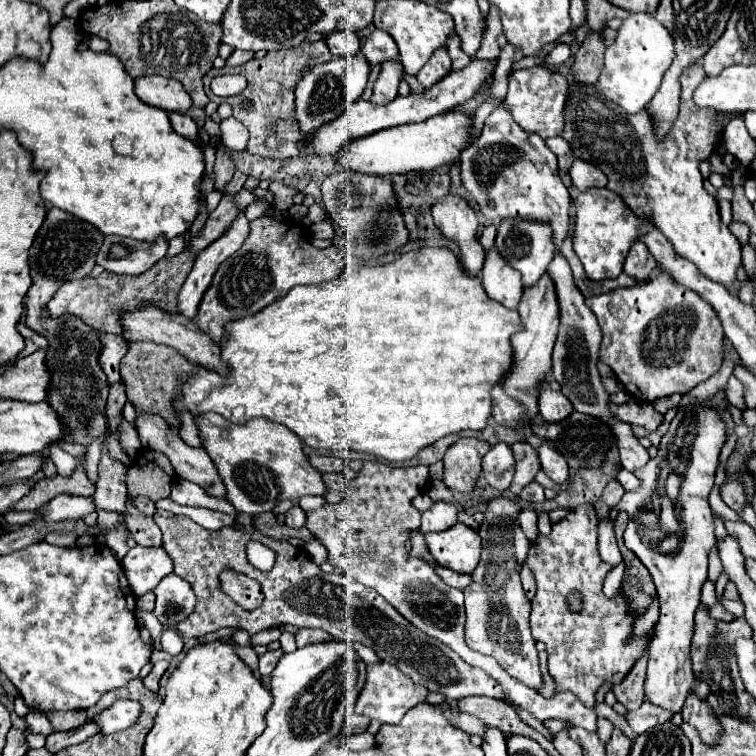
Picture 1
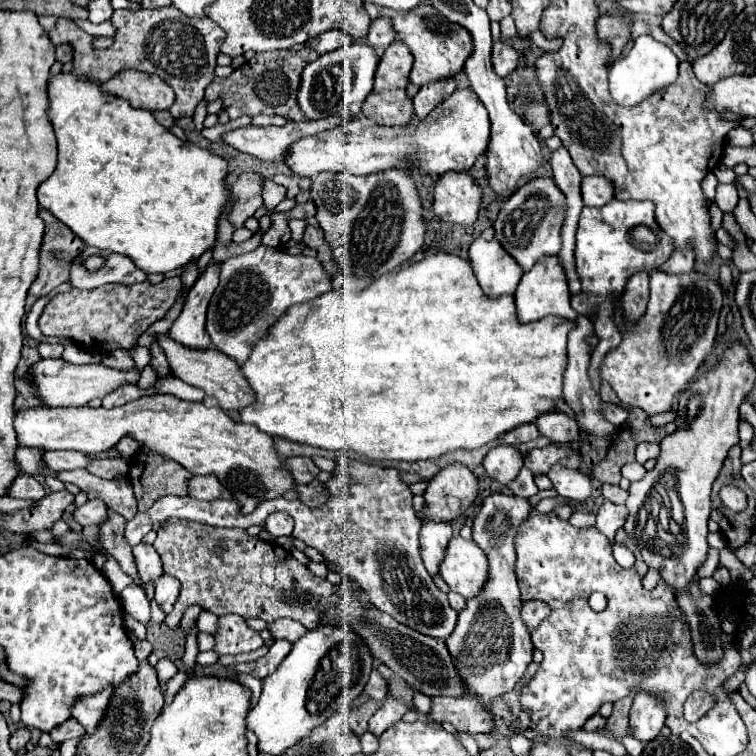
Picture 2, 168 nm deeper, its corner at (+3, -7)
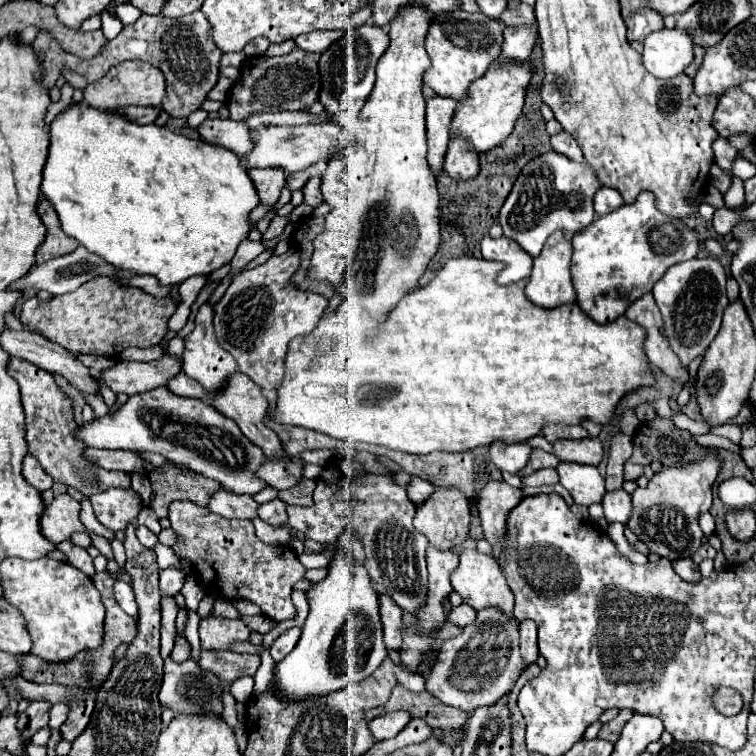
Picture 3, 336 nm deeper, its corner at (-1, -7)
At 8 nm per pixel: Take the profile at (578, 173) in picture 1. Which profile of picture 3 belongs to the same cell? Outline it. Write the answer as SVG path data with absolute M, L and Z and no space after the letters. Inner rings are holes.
M600 188L598 190L598 196L594 196L594 210L598 216L604 216L606 212L612 212L616 208L620 208L624 204L622 196L618 190L612 190L612 188Z

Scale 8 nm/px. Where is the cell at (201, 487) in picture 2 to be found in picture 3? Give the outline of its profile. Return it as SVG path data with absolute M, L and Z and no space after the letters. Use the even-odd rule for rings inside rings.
M222 488L210 498L208 508L214 514L220 514L224 518L236 518L236 520L254 520L256 518L256 502L252 496L234 494Z

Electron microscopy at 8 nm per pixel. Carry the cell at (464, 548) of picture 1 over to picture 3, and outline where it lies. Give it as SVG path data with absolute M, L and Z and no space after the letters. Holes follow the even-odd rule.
M464 550L460 556L460 566L452 574L452 586L454 590L462 596L462 600L472 606L474 610L484 610L484 608L500 608L504 614L512 614L514 606L514 594L506 584L506 578L502 576L502 570L498 568L498 562L494 556L480 554L478 550Z

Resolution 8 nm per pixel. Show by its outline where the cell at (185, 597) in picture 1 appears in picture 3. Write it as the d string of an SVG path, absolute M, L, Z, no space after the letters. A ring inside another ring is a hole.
M180 568L160 570L160 592L162 596L174 596L180 592L186 574Z

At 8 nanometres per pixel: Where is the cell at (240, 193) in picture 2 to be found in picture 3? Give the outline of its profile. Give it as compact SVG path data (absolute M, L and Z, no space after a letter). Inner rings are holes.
M252 168L248 170L248 174L254 180L260 202L274 206L276 200L280 198L280 190L286 184L284 170L282 168Z

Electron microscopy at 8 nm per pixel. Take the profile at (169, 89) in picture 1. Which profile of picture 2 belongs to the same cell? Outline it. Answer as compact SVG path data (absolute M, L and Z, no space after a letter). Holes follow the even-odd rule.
M120 72L114 80L108 80L104 84L104 90L126 98L134 108L150 112L170 110L170 106L174 104L174 90L158 76L150 76L144 72Z

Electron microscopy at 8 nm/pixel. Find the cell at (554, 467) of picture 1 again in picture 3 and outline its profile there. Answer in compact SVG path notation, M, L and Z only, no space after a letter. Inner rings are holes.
M560 462L558 464L560 484L570 492L576 504L598 504L604 496L604 478L596 466L586 466L578 462Z

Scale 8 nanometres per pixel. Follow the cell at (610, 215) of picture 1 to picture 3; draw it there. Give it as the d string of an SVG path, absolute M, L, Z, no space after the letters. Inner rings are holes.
M640 192L634 204L594 220L584 232L572 238L572 282L578 294L580 308L596 322L604 324L622 316L626 308L652 290L662 274L678 262L692 260L700 252L700 240L696 230L684 230L680 218L670 218L656 208L652 192Z

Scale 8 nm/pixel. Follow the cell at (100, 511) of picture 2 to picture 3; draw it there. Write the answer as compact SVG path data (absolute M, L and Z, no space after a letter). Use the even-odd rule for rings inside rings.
M108 488L90 498L96 518L118 532L132 524L142 510L142 496L134 488Z

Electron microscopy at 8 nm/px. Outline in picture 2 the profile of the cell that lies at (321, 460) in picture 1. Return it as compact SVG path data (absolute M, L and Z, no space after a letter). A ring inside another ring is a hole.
M286 458L284 464L290 468L296 484L310 484L320 472L320 468L310 458Z

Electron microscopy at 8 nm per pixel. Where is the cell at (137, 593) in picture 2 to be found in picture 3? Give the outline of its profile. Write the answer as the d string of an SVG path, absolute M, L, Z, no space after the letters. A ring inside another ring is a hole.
M116 580L114 582L114 598L116 598L118 606L126 614L130 614L130 616L136 616L138 614L138 604L136 604L134 592L132 592L132 588L126 582L122 582L122 580Z

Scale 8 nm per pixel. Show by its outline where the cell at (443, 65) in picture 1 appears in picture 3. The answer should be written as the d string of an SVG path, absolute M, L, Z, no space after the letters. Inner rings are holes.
M434 96L426 102L426 136L428 136L428 164L434 174L442 170L446 148L450 142L448 126L456 112L456 102Z

